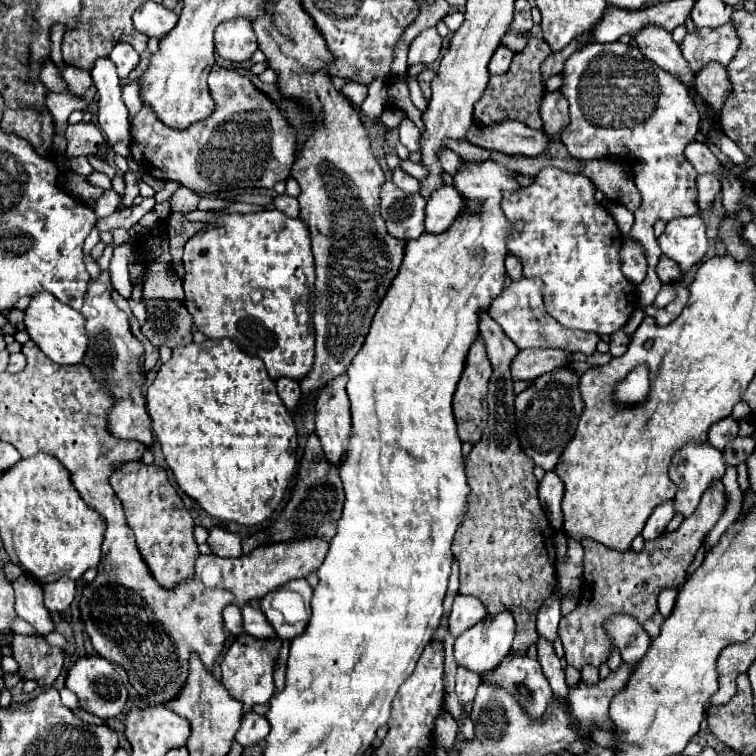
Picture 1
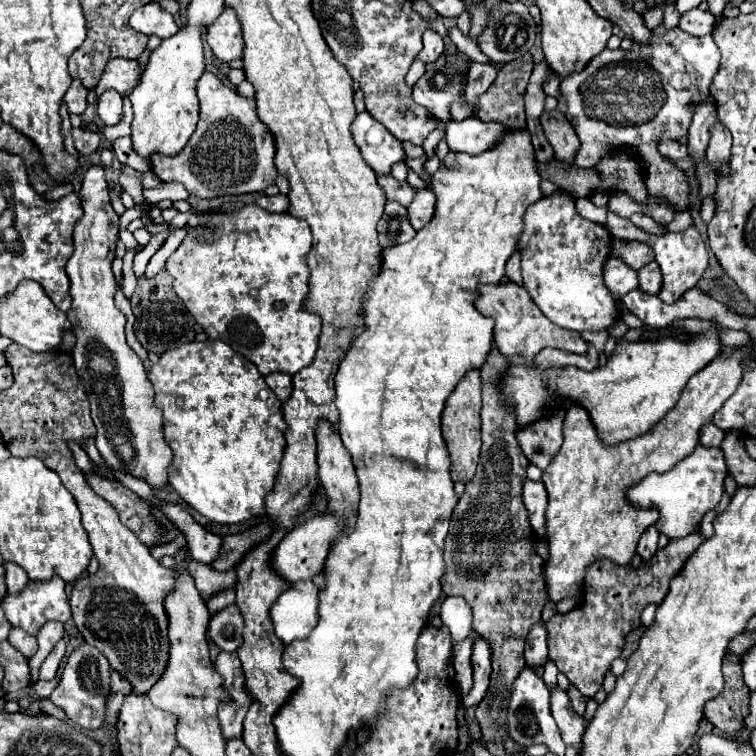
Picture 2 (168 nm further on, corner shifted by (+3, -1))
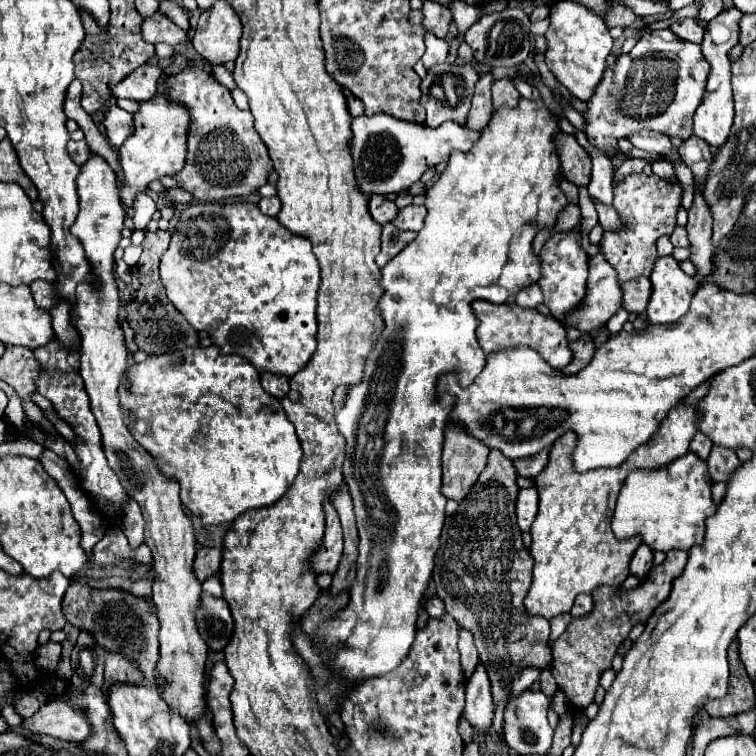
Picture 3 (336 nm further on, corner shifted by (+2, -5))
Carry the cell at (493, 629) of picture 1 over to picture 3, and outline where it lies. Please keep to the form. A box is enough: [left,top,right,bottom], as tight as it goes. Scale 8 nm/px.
[464,664,494,730]

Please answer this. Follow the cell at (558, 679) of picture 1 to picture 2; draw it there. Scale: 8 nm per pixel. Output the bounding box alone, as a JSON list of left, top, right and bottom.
[551,686,585,750]

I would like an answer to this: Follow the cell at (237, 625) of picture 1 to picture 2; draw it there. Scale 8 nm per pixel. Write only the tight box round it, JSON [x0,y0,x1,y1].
[207,590,235,612]

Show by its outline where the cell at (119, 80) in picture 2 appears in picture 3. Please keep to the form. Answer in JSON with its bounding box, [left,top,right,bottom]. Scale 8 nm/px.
[114,64,162,100]

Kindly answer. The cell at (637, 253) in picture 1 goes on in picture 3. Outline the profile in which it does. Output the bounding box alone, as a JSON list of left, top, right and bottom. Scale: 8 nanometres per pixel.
[568,254,622,332]

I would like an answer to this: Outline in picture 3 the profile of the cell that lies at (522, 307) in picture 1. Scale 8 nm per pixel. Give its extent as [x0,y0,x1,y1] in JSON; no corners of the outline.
[472,300,574,368]

